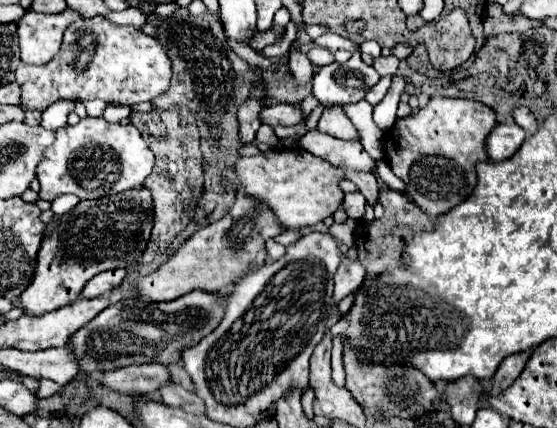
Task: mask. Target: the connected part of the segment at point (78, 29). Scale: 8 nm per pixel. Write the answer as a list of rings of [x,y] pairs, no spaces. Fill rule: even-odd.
[[[104,16],[74,22],[62,40],[60,52],[44,66],[20,64],[16,82],[22,86],[22,108],[46,110],[56,100],[104,100],[106,104],[140,104],[168,90],[172,64],[168,50],[154,36],[132,26],[116,26]]]

